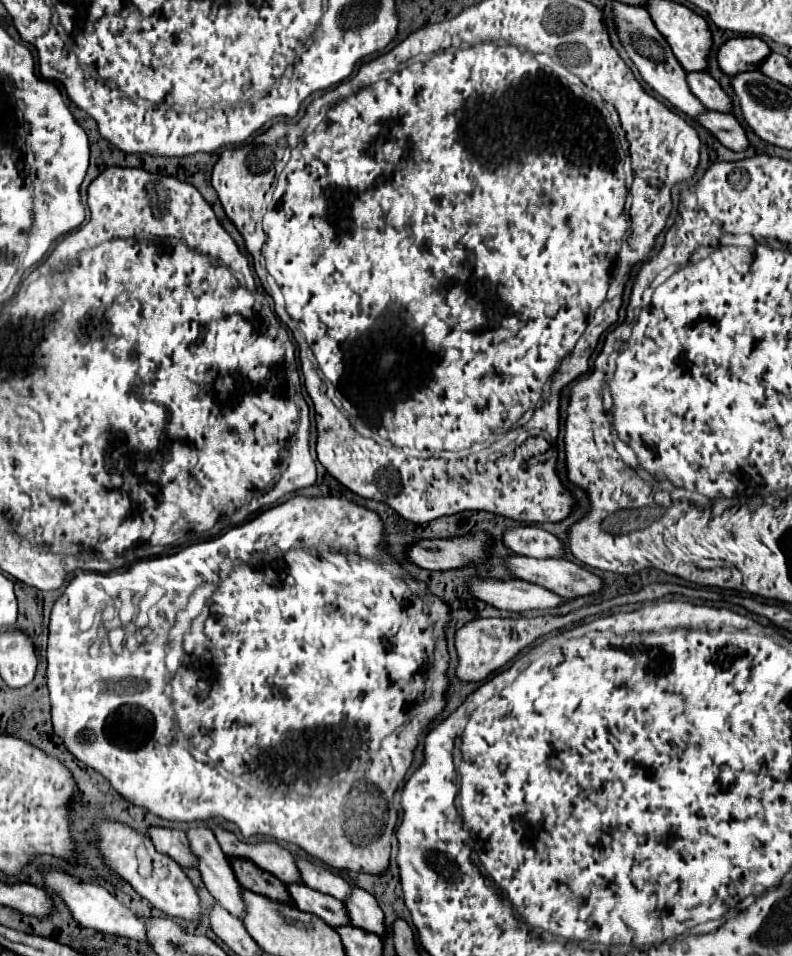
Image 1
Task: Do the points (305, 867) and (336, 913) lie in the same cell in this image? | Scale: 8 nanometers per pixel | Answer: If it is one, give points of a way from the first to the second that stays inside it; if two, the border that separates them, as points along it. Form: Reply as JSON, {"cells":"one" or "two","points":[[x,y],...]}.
{"cells":"two","points":[[303,885],[310,887],[310,889],[314,889],[314,891],[325,893],[326,895],[333,897],[334,899],[338,899],[338,901],[345,902]]}

